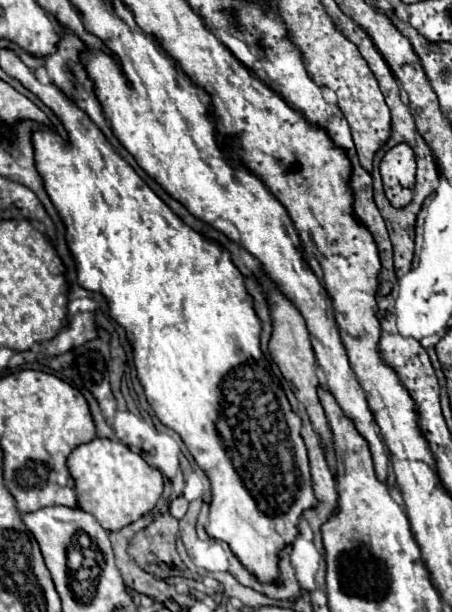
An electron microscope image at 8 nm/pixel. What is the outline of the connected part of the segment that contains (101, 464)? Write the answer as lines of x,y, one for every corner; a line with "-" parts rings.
93,439
79,445
67,459
71,477
75,479
79,507
99,521
105,531
119,531
153,511
163,493
163,475
151,467
141,455
133,453
127,445
111,439

